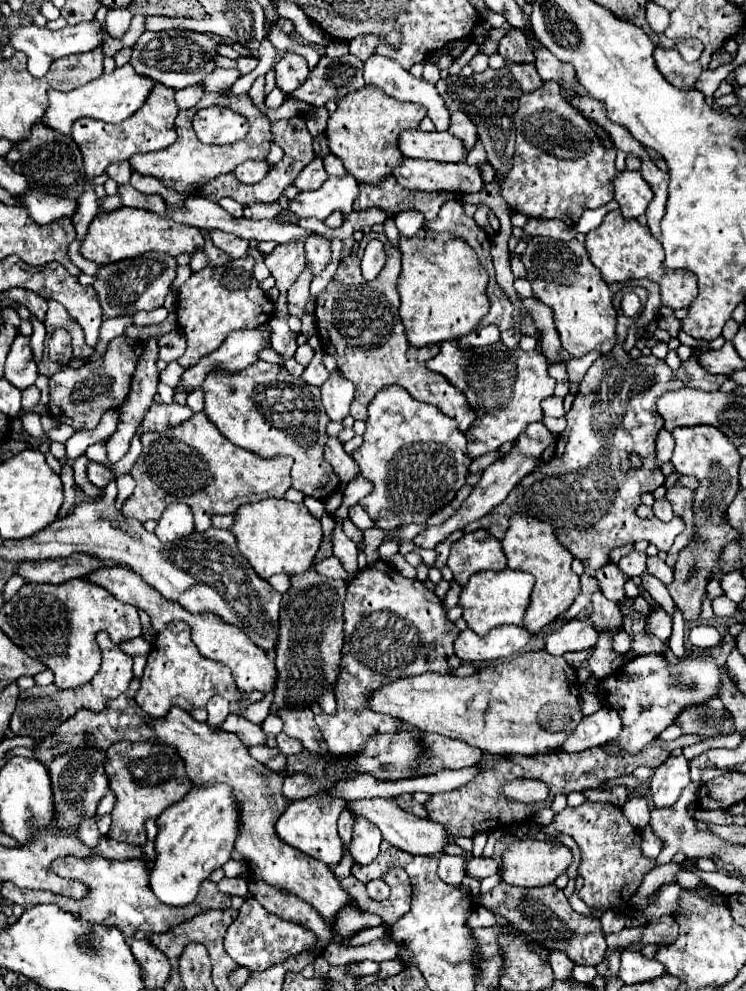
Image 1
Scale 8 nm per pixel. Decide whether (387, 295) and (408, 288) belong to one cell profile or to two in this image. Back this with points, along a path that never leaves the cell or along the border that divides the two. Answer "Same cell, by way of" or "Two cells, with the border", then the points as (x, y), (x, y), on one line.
Two cells, with the border (397, 281), (397, 291), (400, 297), (399, 315), (404, 325), (407, 341), (416, 348), (440, 344)

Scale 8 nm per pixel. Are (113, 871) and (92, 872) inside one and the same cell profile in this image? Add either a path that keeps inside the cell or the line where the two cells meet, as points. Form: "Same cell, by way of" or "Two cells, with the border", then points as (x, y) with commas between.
Same cell, by way of (103, 871)

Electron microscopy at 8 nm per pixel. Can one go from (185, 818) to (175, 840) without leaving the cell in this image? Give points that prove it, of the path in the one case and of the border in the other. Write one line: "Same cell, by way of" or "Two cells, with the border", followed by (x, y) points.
Same cell, by way of (179, 829)

